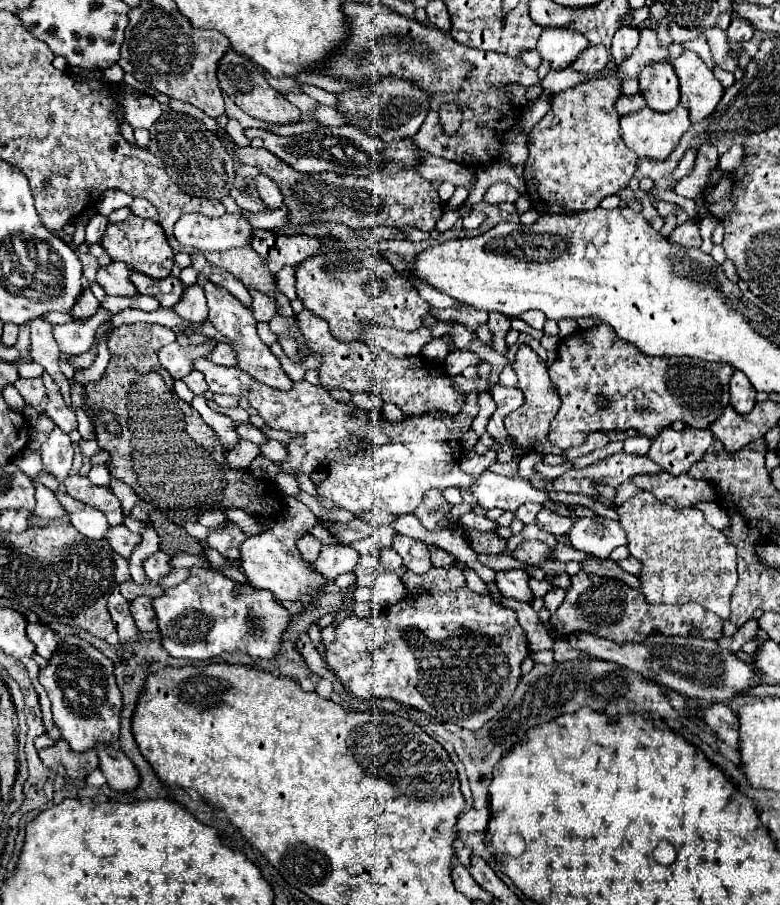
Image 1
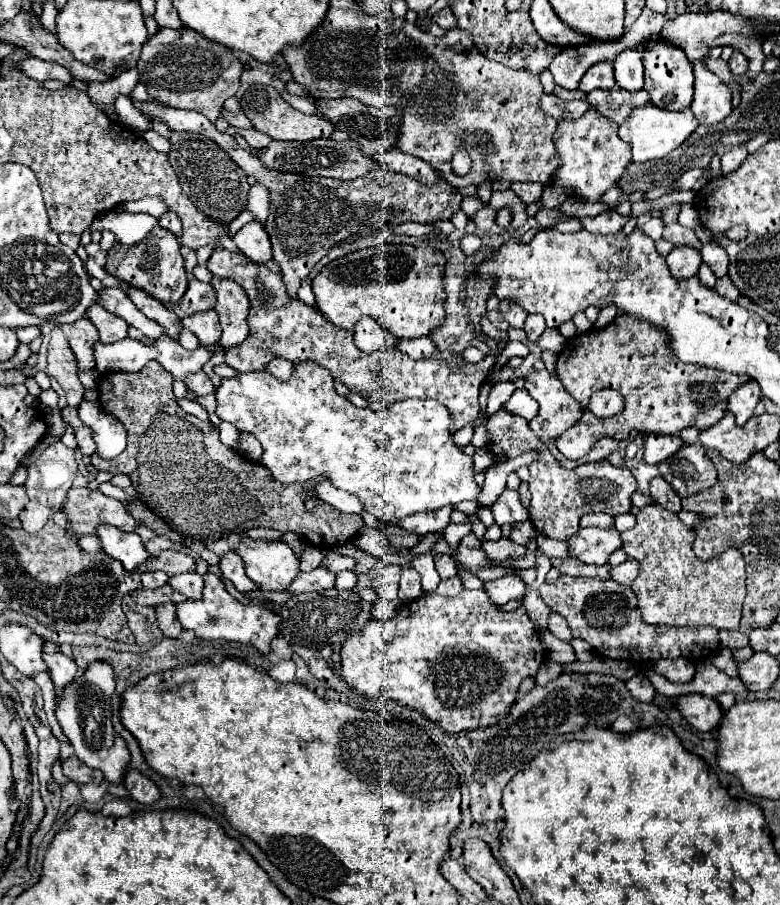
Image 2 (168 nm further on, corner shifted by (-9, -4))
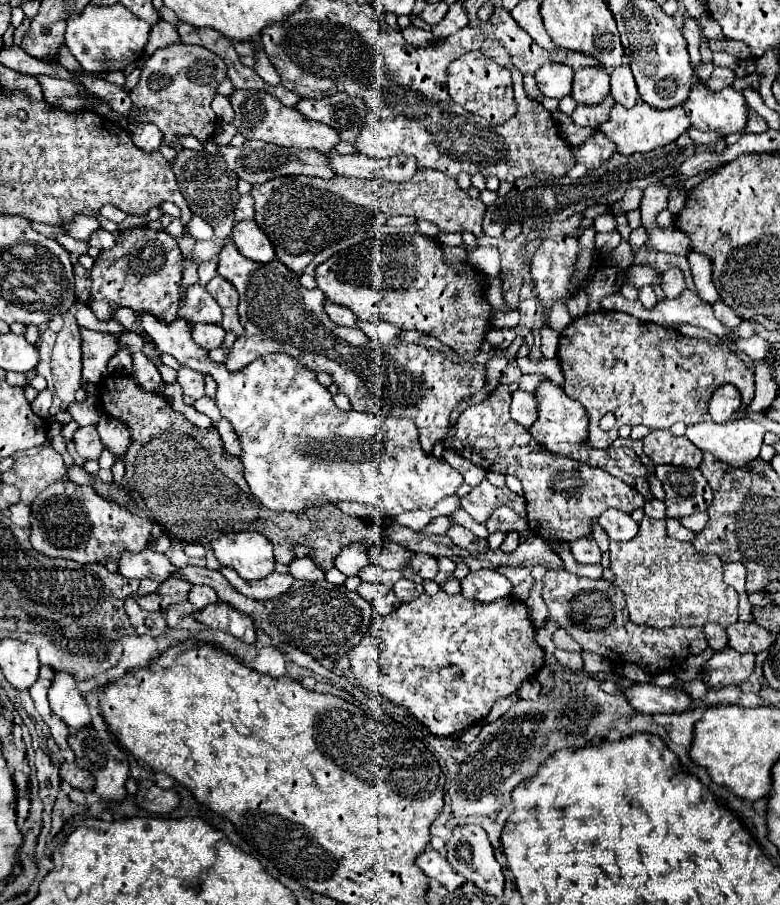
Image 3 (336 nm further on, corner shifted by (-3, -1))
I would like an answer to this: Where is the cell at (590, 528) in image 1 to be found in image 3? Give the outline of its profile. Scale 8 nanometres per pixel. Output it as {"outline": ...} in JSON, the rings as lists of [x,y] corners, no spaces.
{"outline":[[[591,535],[571,543],[571,553],[577,559],[577,563],[583,563],[583,565],[601,563],[601,549],[597,547],[597,543],[595,543],[595,539]]]}

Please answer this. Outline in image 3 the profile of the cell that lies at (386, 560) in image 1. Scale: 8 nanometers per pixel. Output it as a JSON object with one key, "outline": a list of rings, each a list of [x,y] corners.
{"outline":[[[399,579],[393,585],[393,591],[401,603],[409,603],[409,601],[415,601],[423,593],[423,585],[409,581],[409,579]]]}

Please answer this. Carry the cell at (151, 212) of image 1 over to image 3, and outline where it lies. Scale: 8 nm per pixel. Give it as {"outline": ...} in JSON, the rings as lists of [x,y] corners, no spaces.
{"outline":[[[163,215],[161,217],[161,227],[167,231],[167,233],[171,233],[173,237],[179,237],[179,235],[183,235],[183,223],[181,223],[181,219],[177,219],[177,217],[171,217],[171,215]]]}

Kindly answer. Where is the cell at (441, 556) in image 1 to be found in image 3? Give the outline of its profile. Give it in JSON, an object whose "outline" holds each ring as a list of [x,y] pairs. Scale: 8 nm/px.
{"outline":[[[415,553],[407,563],[405,563],[405,567],[409,567],[409,569],[413,569],[421,579],[433,579],[437,573],[439,573],[439,569],[437,569],[437,559],[435,557],[431,557],[431,555],[425,555],[425,553]]]}

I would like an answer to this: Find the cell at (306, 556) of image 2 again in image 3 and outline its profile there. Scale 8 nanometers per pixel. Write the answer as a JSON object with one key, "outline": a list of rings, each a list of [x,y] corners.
{"outline":[[[307,557],[303,559],[295,559],[291,565],[289,565],[289,573],[293,575],[293,579],[297,581],[323,581],[325,579],[325,573],[321,569],[315,567],[315,563]]]}

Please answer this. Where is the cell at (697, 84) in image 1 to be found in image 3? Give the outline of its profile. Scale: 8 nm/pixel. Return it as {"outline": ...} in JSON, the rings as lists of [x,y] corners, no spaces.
{"outline":[[[697,81],[683,107],[691,125],[699,127],[699,131],[733,129],[743,125],[747,119],[745,97],[739,91],[725,87],[723,91],[711,95],[711,91],[703,91],[701,81]]]}

